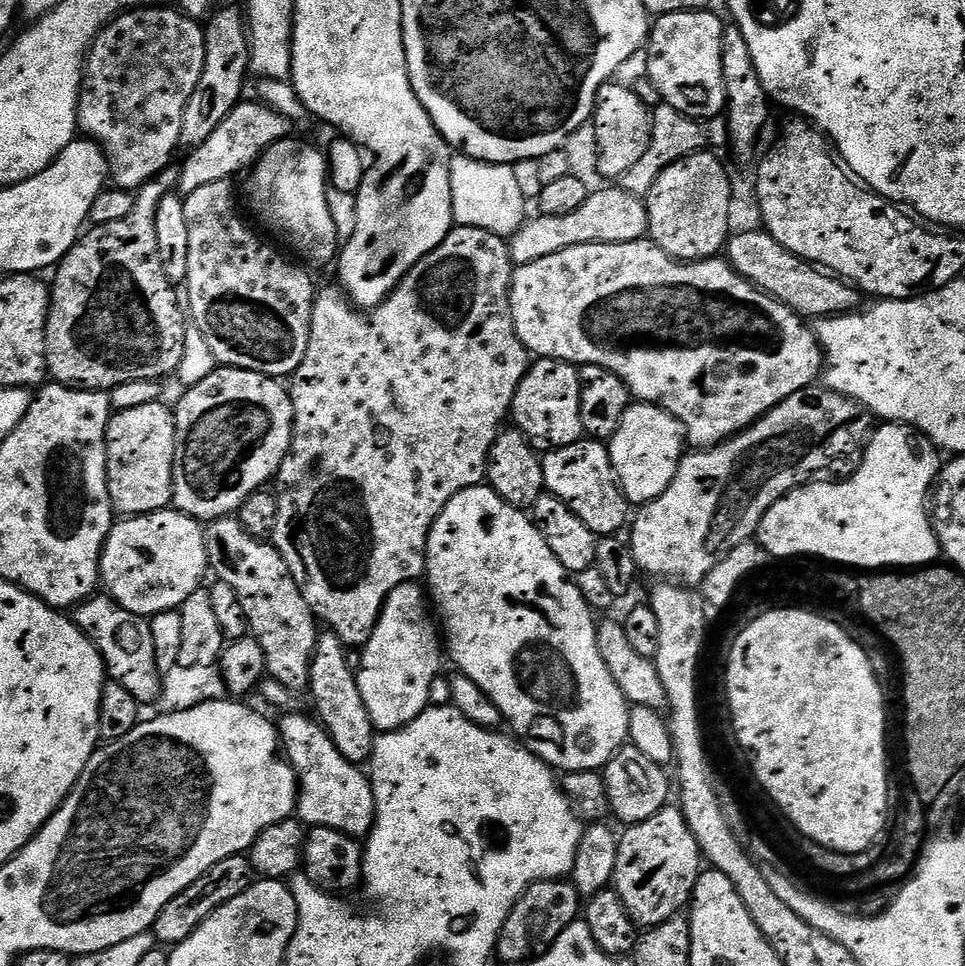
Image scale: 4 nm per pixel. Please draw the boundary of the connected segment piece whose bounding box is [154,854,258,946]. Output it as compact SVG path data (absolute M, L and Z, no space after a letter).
M247 855L231 856L218 862L209 872L202 874L198 882L186 886L182 894L166 902L154 925L155 939L164 946L181 944L183 940L190 938L190 934L194 934L194 930L198 930L198 926L202 926L202 922L206 922L206 918L210 918L210 914L214 914L226 902L238 898L238 894L245 892L257 879L252 861Z

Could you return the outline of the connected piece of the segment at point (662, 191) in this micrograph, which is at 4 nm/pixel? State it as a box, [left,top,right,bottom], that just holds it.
[646,150,732,260]

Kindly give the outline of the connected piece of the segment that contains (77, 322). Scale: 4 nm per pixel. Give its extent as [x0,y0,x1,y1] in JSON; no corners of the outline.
[46,174,186,392]

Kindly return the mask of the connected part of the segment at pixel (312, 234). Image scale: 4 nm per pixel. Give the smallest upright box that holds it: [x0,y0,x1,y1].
[249,138,338,264]

